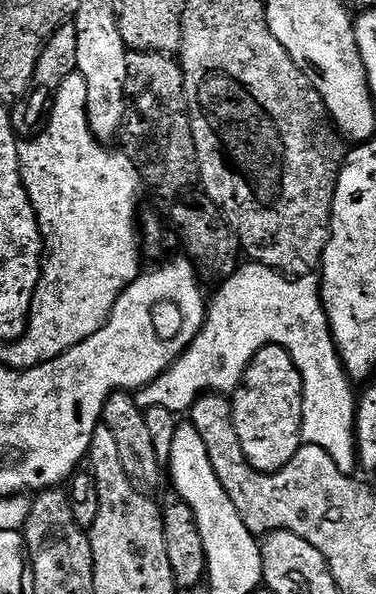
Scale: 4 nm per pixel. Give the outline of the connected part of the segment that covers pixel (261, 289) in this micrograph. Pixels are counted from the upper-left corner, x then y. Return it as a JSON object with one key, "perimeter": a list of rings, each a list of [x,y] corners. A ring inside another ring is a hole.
{"perimeter":[[[245,262],[236,268],[233,275],[223,280],[220,292],[211,296],[206,307],[204,324],[194,337],[194,341],[184,350],[183,355],[164,372],[135,392],[134,398],[142,409],[161,407],[177,413],[188,413],[200,396],[209,393],[228,395],[235,392],[244,380],[244,371],[250,361],[263,347],[278,345],[285,347],[302,377],[304,396],[302,397],[302,429],[300,437],[304,443],[318,445],[318,449],[326,449],[330,457],[334,457],[334,465],[342,473],[355,476],[358,471],[358,452],[356,449],[356,408],[357,392],[352,392],[353,380],[348,378],[344,367],[340,364],[340,355],[336,352],[336,343],[332,339],[332,331],[328,327],[328,314],[324,312],[324,300],[320,298],[320,284],[315,274],[303,277],[288,278],[279,271],[272,271],[260,263]]]}

